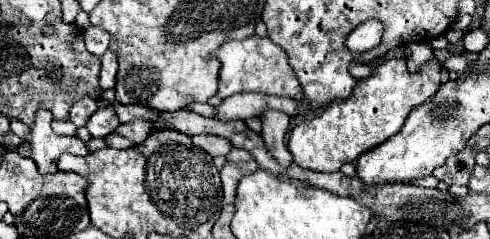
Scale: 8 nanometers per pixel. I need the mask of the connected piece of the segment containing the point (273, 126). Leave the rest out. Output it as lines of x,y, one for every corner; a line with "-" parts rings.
264,111
260,115
262,121
262,139
268,147
268,151
272,153
272,157
276,157
276,161
280,161
280,165
288,167
290,165
290,151
286,149
286,131
290,125
290,117
286,113
280,111

